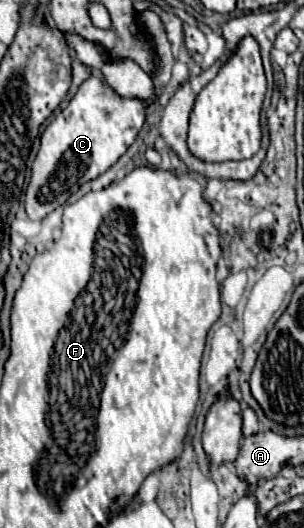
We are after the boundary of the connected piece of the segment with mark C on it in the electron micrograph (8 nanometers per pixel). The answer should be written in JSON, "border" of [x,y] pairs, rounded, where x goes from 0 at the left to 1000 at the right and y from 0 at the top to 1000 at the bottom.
{"border":[[[329,146],[283,150],[217,206],[145,244],[132,286],[105,313],[105,339],[86,358],[86,403],[132,419],[263,358],[283,343],[375,313],[447,267],[480,229],[480,195],[388,184]]]}

